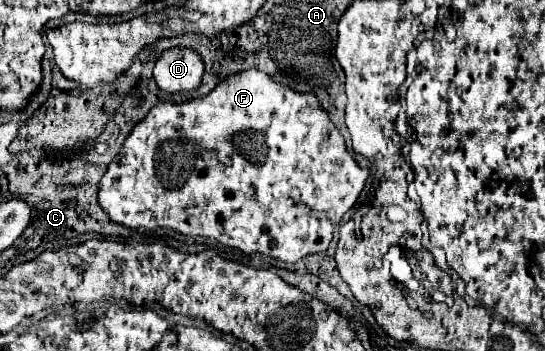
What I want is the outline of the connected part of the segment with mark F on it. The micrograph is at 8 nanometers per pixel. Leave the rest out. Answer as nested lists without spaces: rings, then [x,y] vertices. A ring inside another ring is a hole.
[[[247,69],[243,73],[235,73],[231,77],[225,77],[203,99],[199,97],[199,99],[185,101],[183,107],[177,105],[177,103],[165,101],[165,103],[159,103],[157,109],[149,111],[145,125],[141,121],[131,129],[131,133],[123,141],[123,147],[121,147],[115,163],[109,163],[105,175],[99,181],[97,199],[99,199],[101,209],[111,217],[111,221],[127,225],[131,229],[137,229],[137,227],[147,227],[147,229],[167,227],[167,229],[179,231],[185,237],[197,237],[197,235],[213,237],[221,245],[241,249],[247,255],[261,253],[261,255],[269,255],[273,259],[279,259],[283,263],[297,263],[299,259],[303,259],[307,255],[327,251],[335,229],[339,227],[343,215],[355,205],[355,201],[357,201],[359,193],[363,191],[369,175],[371,175],[369,169],[359,167],[357,161],[351,157],[339,129],[333,125],[333,121],[329,119],[329,113],[319,105],[319,101],[313,93],[295,91],[289,85],[275,81],[273,77],[269,77],[267,73],[263,73],[259,69]]]

